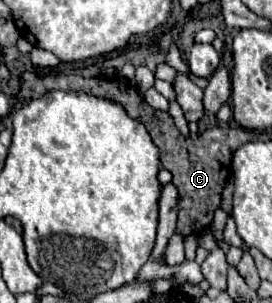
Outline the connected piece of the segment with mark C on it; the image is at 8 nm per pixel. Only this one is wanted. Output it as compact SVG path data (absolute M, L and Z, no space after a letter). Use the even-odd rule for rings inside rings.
M23 73L21 79L23 79L21 89L19 89L21 99L39 97L49 89L63 89L63 91L81 89L81 91L87 91L91 95L105 97L105 99L111 99L115 103L121 103L133 119L139 119L145 125L145 129L149 131L153 143L161 151L163 169L167 169L173 175L173 185L177 187L177 193L179 193L179 199L177 199L177 207L179 207L177 233L187 237L191 233L201 233L203 229L207 229L213 223L213 213L221 205L223 185L225 185L225 181L229 177L229 163L233 159L233 151L237 147L241 147L243 143L253 139L249 131L239 129L239 137L235 137L231 133L231 129L215 127L215 129L209 129L209 131L201 133L197 139L183 137L179 133L179 129L173 125L173 121L167 119L169 113L151 109L147 105L147 101L139 95L139 91L131 83L127 83L127 81L119 79L119 77L89 77L89 79L85 79L81 75L63 75L63 77L43 77L43 79L35 77L35 81L33 81L33 79L29 79L29 73Z

